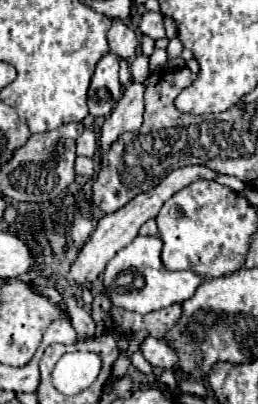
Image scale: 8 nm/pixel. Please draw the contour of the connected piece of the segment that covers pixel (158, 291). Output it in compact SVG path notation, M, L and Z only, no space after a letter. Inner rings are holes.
M138 235L128 247L120 249L112 257L102 277L102 291L112 301L112 305L146 315L172 303L182 303L194 295L196 287L204 283L204 279L192 271L174 271L174 273L168 271L162 265L160 251L162 251L162 241L158 237Z

